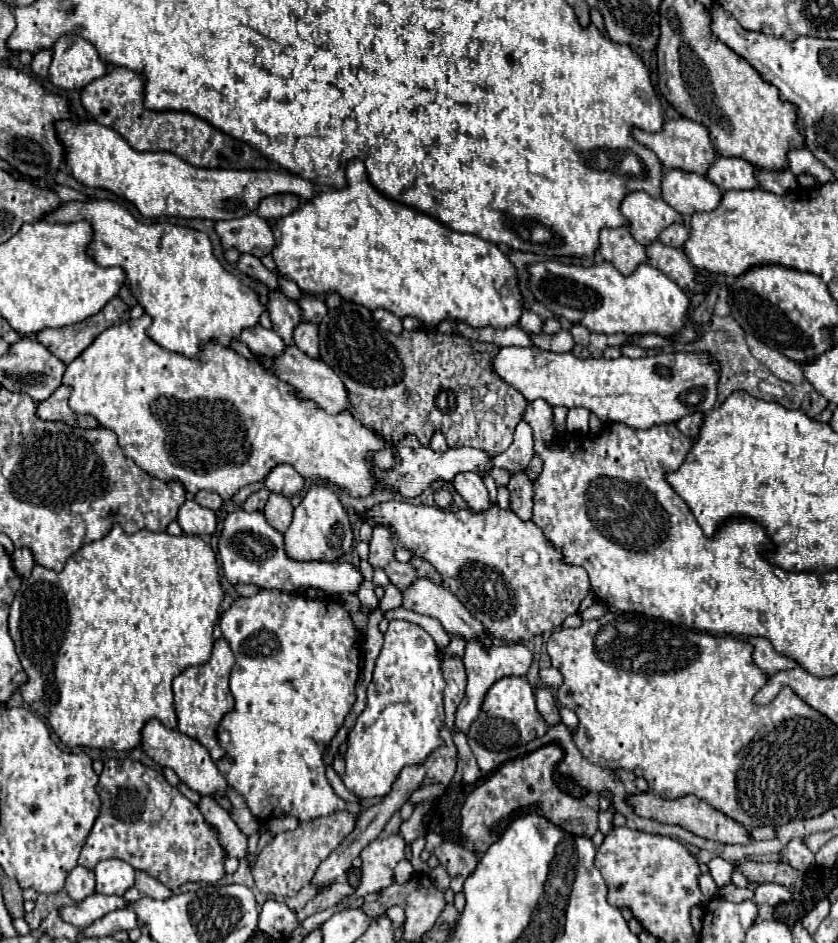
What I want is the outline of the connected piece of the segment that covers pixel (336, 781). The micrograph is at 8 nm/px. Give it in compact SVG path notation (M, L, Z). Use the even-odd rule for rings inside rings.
M332 766L326 767L326 777L334 792L338 794L340 798L344 798L346 802L358 802L358 804L360 804L360 798L358 798L356 794L350 794L350 792L348 792L348 788L344 785L342 778L335 772Z

